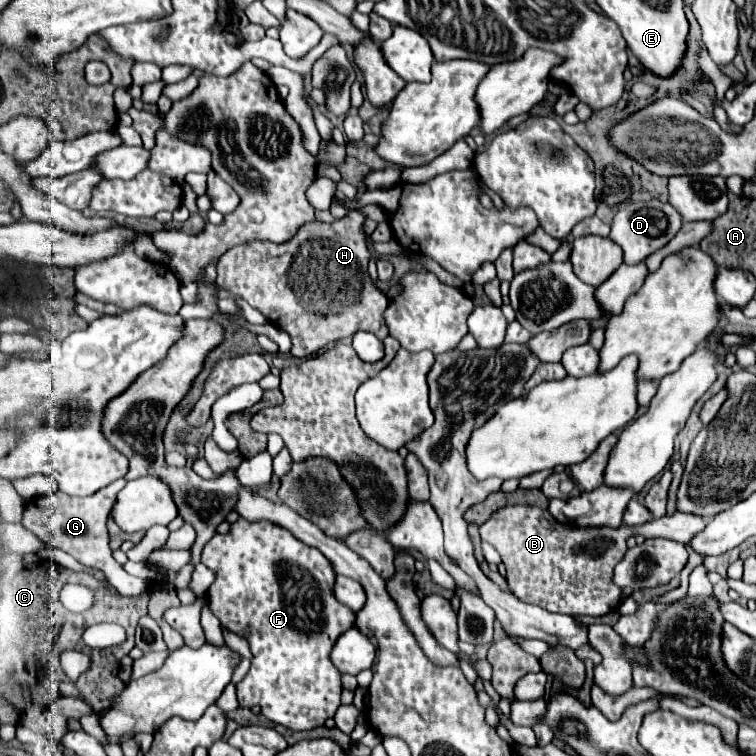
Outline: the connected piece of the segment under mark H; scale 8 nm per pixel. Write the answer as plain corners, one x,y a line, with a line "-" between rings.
351,210
345,218
335,220
335,224
313,222
311,226
303,226
297,232
297,236
285,244
255,240
241,246
233,246
217,264
217,284
223,290
229,290
233,296
243,298
259,312
263,312
271,324
289,332
293,340
291,354
295,358
307,358
321,350
325,344
349,338
359,330
371,332
379,340
385,340
389,332
383,322
383,310
389,304
389,300
375,286
367,272
371,252
367,248
367,236
363,232
365,220
367,218
363,212

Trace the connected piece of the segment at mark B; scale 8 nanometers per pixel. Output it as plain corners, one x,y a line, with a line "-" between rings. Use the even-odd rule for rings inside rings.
515,504
491,514
481,526
481,540
489,542
499,552
507,570
505,580
519,600
557,614
603,616
615,612
621,600
623,590
613,584
613,568
625,556
629,536
665,538
685,544
703,528
705,518
685,512
653,519
639,526
569,526
555,522
547,510

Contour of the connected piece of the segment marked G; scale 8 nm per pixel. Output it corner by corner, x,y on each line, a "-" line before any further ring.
119,478
111,482
109,486
97,490
97,494
79,498
79,496
69,496
63,492
45,496
45,498
35,498
27,502
25,514
21,524
31,530
37,538
41,538
49,548
59,548
73,558
77,558
85,566
95,566
107,574
107,580
111,586
117,588
119,594
123,596
139,596
143,590
147,590
147,582
143,578
129,576
111,556
109,548
109,532
107,532
107,516
109,510
117,498
117,492
127,484
125,478

